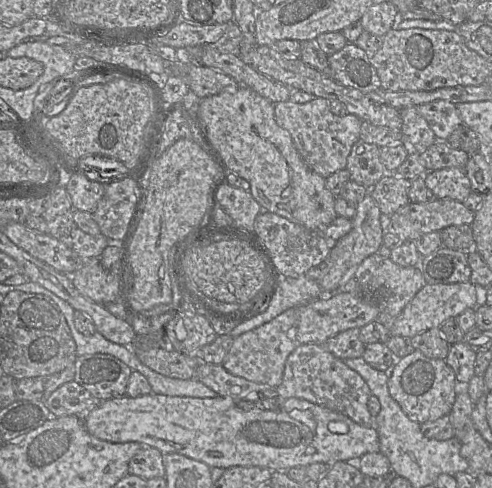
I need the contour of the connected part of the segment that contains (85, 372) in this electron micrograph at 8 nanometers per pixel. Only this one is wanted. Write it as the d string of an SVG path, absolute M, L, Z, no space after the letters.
M108 354L77 357L74 381L88 390L100 403L127 396L132 370L122 361Z

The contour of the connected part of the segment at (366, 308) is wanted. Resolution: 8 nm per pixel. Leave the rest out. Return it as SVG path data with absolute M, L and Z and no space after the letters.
M336 291L299 306L299 320L296 328L296 341L299 344L325 342L340 332L351 328L361 328L374 321L379 314L378 306L358 294Z

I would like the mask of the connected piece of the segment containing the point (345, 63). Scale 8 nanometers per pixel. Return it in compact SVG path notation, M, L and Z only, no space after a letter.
M347 43L341 50L328 56L329 77L345 86L369 93L381 87L376 69L366 51Z

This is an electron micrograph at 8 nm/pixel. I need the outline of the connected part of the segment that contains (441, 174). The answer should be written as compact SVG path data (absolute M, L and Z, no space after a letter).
M465 167L427 171L424 180L436 198L450 198L463 202L472 192Z

